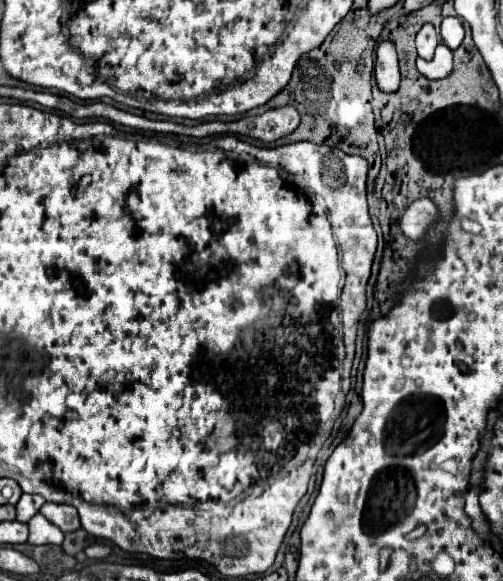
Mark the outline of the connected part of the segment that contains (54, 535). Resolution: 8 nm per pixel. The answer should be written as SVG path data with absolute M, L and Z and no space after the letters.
M36 514L28 522L28 526L30 526L30 538L28 538L30 544L36 544L36 546L58 544L60 546L64 542L64 532L58 526L54 526L52 522L48 522L42 514Z

